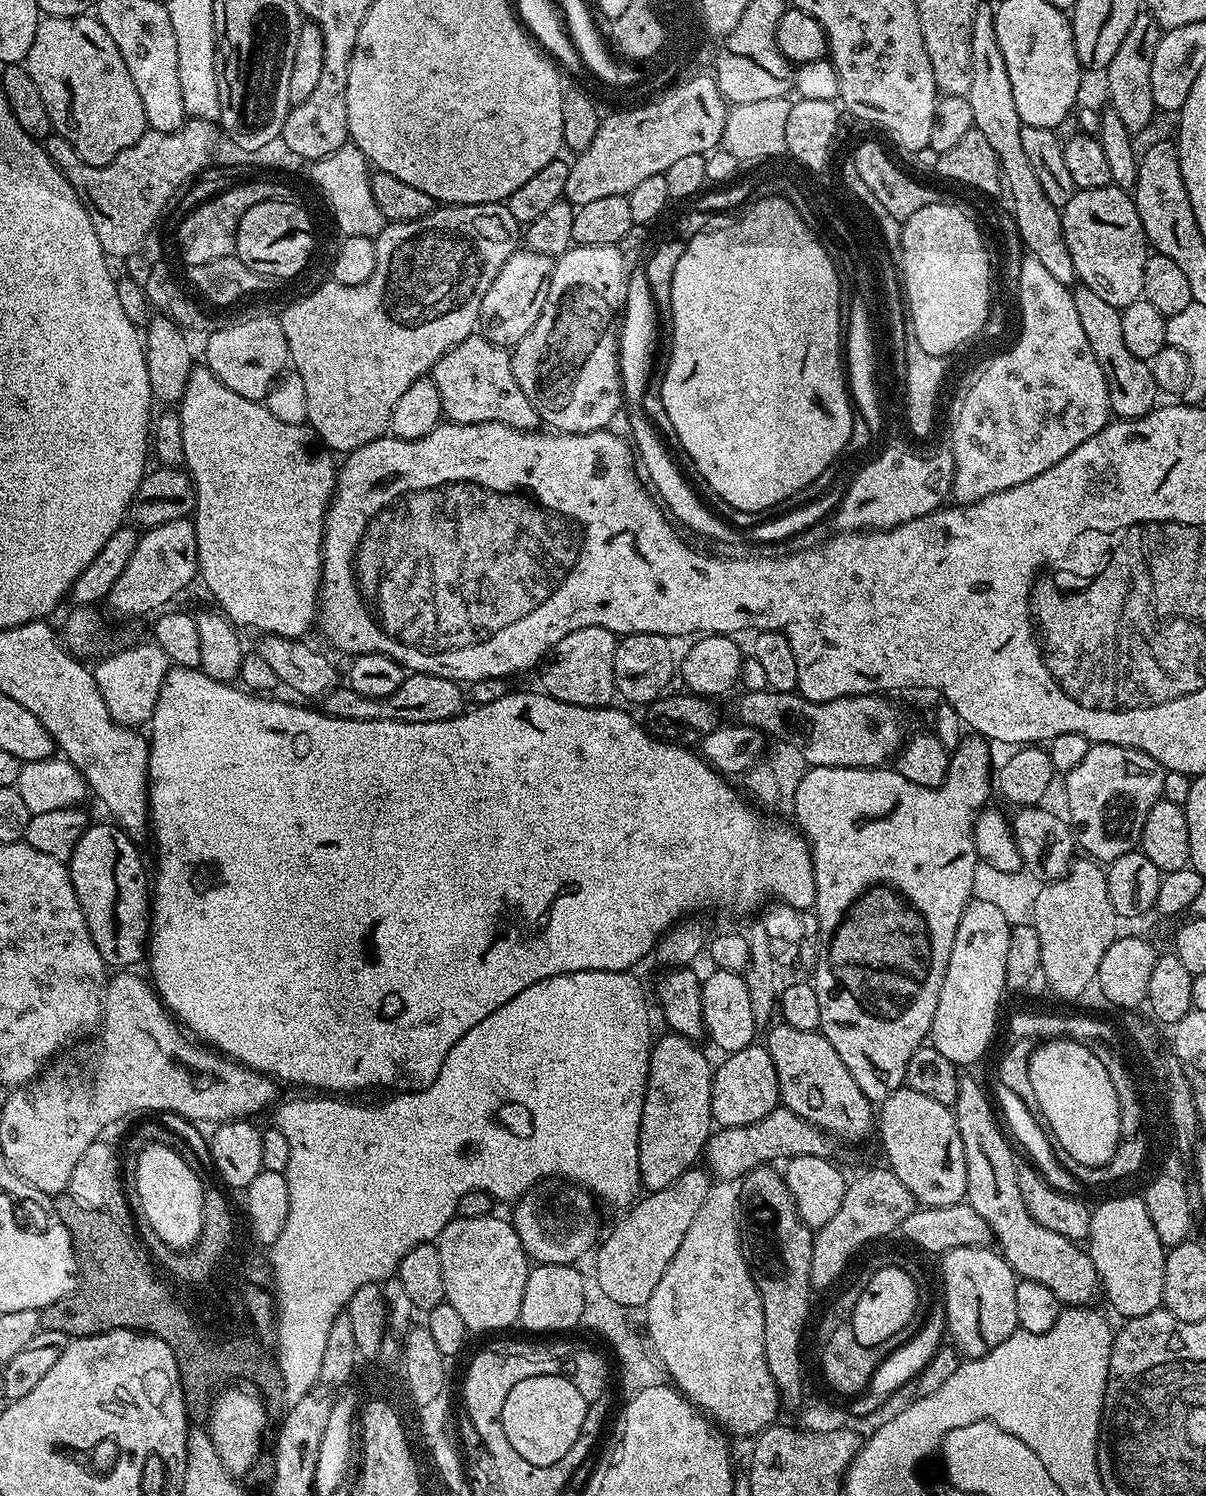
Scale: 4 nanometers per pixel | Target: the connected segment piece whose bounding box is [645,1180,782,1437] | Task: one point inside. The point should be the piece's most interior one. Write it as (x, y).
(704, 1321)

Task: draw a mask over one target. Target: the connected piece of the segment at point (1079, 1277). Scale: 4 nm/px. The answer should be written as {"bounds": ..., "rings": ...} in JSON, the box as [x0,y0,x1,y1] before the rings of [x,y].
{"bounds":[954,1079,1101,1305],"rings":[[[961,1079],[958,1098],[954,1105],[954,1115],[958,1134],[962,1134],[962,1150],[966,1154],[966,1190],[968,1191],[966,1203],[974,1210],[978,1210],[979,1216],[986,1220],[986,1226],[990,1226],[995,1243],[997,1245],[1000,1243],[998,1251],[1004,1261],[1015,1270],[1019,1279],[1042,1282],[1042,1286],[1047,1286],[1059,1298],[1061,1305],[1091,1305],[1095,1301],[1092,1299],[1101,1291],[1094,1262],[1077,1241],[1062,1238],[1062,1234],[1054,1234],[1054,1230],[1046,1230],[1046,1226],[1038,1226],[1038,1222],[1030,1218],[1030,1210],[1026,1210],[1026,1202],[1022,1202],[1022,1194],[1018,1191],[1018,1161],[1012,1153],[1013,1145],[1002,1128],[1000,1133],[1000,1128],[996,1125],[998,1116],[994,1111],[993,1101],[988,1092],[984,1093],[984,1088],[978,1081]]]}

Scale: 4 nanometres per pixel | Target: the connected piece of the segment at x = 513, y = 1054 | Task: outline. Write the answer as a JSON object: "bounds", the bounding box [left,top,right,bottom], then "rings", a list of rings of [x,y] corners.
{"bounds":[270,970,654,1404],"rings":[[[632,970],[626,972],[571,972],[570,974],[562,974],[560,972],[556,976],[536,980],[534,986],[526,986],[526,990],[522,990],[522,994],[514,994],[510,998],[510,1002],[498,1006],[498,1010],[494,1010],[494,1014],[486,1014],[486,1018],[482,1018],[482,1022],[478,1022],[478,1026],[474,1026],[474,1030],[466,1030],[466,1034],[462,1034],[462,1038],[458,1038],[458,1042],[450,1050],[450,1054],[446,1054],[446,1062],[442,1062],[442,1070],[438,1070],[438,1078],[429,1088],[424,1089],[422,1092],[400,1092],[393,1095],[396,1097],[393,1100],[386,1101],[385,1104],[347,1104],[344,1101],[347,1099],[344,1098],[320,1098],[324,1100],[288,1100],[285,1104],[280,1102],[275,1105],[274,1113],[276,1112],[276,1120],[274,1120],[274,1126],[278,1130],[282,1130],[282,1134],[286,1134],[286,1142],[290,1142],[290,1162],[283,1172],[286,1178],[286,1186],[290,1190],[290,1214],[286,1214],[286,1226],[282,1226],[282,1234],[278,1234],[278,1242],[270,1245],[271,1279],[274,1281],[274,1336],[276,1332],[274,1359],[276,1365],[280,1367],[282,1386],[284,1387],[284,1400],[288,1404],[298,1402],[298,1398],[305,1396],[312,1387],[317,1385],[322,1368],[320,1356],[324,1354],[326,1349],[326,1338],[329,1337],[330,1326],[332,1326],[337,1311],[347,1309],[348,1304],[354,1298],[354,1294],[362,1286],[373,1283],[375,1280],[383,1282],[395,1277],[400,1267],[400,1260],[406,1258],[406,1254],[410,1250],[414,1250],[414,1246],[433,1243],[441,1230],[456,1216],[458,1196],[466,1194],[470,1190],[482,1190],[486,1194],[490,1194],[493,1201],[508,1200],[507,1202],[515,1202],[524,1193],[529,1192],[535,1184],[547,1181],[549,1178],[559,1178],[561,1181],[579,1184],[587,1188],[597,1201],[603,1202],[605,1200],[606,1203],[620,1208],[619,1210],[627,1209],[637,1199],[638,1193],[642,1188],[640,1171],[638,1170],[638,1130],[642,1122],[644,1087],[648,1084],[648,1063],[652,1053],[654,1035],[652,1036],[652,1020],[648,1017],[648,1000],[644,997],[644,988],[640,985],[640,980],[635,976],[636,974]]]}

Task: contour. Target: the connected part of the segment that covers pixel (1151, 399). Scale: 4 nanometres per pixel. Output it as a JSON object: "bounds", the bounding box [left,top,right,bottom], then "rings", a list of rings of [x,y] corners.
{"bounds":[1072,282,1159,420],"rings":[[[1083,282],[1077,283],[1072,288],[1074,306],[1077,309],[1078,318],[1081,320],[1082,330],[1089,339],[1090,350],[1094,351],[1094,358],[1101,366],[1106,377],[1107,396],[1110,398],[1109,411],[1117,419],[1133,420],[1136,417],[1145,416],[1157,405],[1159,388],[1155,384],[1151,365],[1142,359],[1130,354],[1126,349],[1126,342],[1122,335],[1121,311],[1103,301],[1094,290]]]}

